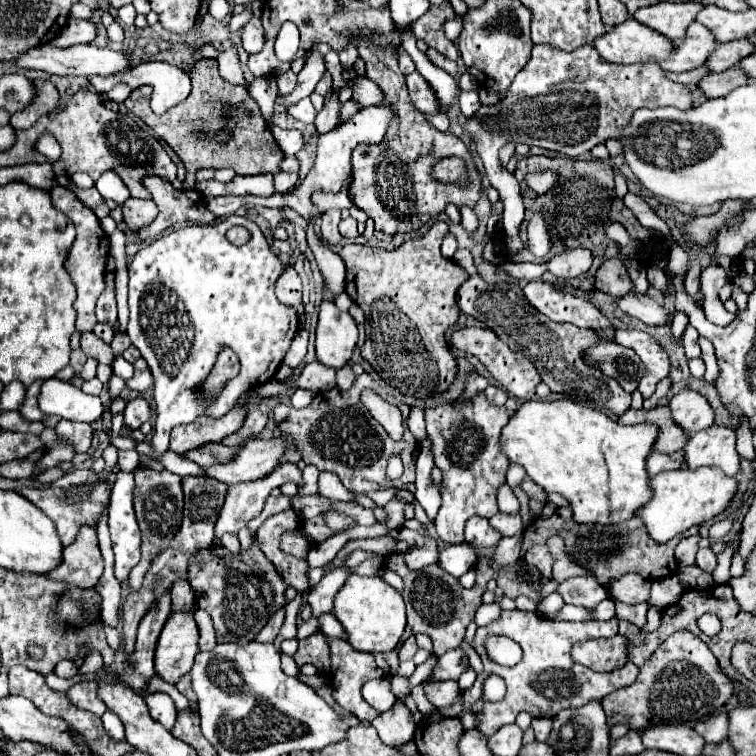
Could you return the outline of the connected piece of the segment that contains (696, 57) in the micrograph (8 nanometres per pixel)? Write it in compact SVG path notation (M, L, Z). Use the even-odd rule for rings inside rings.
M694 22L686 32L686 38L682 42L676 42L676 48L670 60L662 62L662 68L670 72L686 72L686 70L698 68L710 58L710 54L716 48L718 48L718 42L714 34L700 22Z

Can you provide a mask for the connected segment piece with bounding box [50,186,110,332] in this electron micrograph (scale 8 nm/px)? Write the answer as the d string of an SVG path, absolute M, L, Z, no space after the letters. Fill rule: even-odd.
M56 186L56 188L50 190L50 196L52 196L54 208L62 210L72 220L72 224L76 228L76 240L74 240L70 252L68 252L64 268L66 268L66 272L70 274L70 278L72 278L72 282L76 286L76 302L74 302L74 308L78 312L76 330L90 332L94 328L94 324L96 324L96 314L94 314L96 300L104 290L106 258L108 258L108 250L110 250L110 240L104 234L104 230L100 228L100 222L98 222L96 214L88 206L84 206L70 190L66 190L62 186Z

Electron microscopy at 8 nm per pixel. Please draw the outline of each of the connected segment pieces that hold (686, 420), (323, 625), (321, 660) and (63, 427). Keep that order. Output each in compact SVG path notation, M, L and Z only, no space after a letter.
M682 390L670 400L670 410L678 426L688 434L696 434L702 428L714 424L714 410L708 400L694 390Z
M324 614L324 616L318 618L318 622L320 622L320 630L322 630L326 636L330 636L330 638L340 638L340 640L348 640L348 636L344 634L346 630L340 626L340 622L338 622L338 618L336 618L334 614Z
M316 630L312 636L302 640L298 646L298 652L294 654L294 660L298 664L310 662L318 668L318 672L326 674L330 670L330 648L328 648L326 636L320 630Z
M60 420L56 426L56 432L60 438L70 440L76 448L76 452L86 452L92 444L92 428L90 424L84 422L70 422L70 420Z

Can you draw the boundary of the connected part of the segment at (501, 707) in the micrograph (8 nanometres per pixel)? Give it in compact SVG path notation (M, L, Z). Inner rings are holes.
M520 610L502 612L500 620L488 624L484 628L478 628L478 632L476 632L474 646L484 662L484 672L476 678L476 682L470 690L464 690L466 710L470 710L470 706L482 698L482 686L490 674L502 676L508 690L502 700L486 702L484 712L476 716L480 720L478 730L482 730L482 734L488 734L488 736L492 736L496 730L500 730L506 724L514 724L516 716L520 712L528 712L534 718L542 718L542 716L554 718L556 712L562 708L578 708L578 706L572 706L572 696L576 696L576 694L590 694L590 702L592 700L600 702L610 692L630 686L638 676L638 668L634 664L624 664L622 668L618 668L614 672L606 672L606 674L594 672L582 664L576 664L570 656L570 650L576 642L592 640L592 638L600 638L600 636L616 636L616 634L618 634L618 618L612 618L610 622L594 622L594 620L558 622L558 620L542 618L534 612L520 612ZM488 636L506 636L506 638L518 642L524 652L522 660L512 668L492 662L490 656L486 654L486 646L484 646Z

